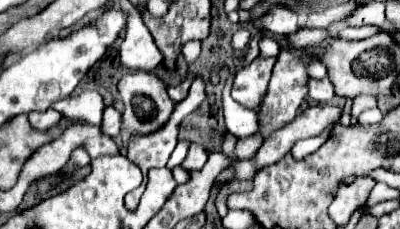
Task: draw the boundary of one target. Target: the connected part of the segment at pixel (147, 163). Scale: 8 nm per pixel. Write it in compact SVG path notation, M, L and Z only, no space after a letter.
M196 79L196 81L192 83L190 91L188 91L188 97L186 97L182 103L176 103L176 107L174 107L174 111L172 111L168 123L164 123L164 125L162 125L158 131L154 131L154 133L136 135L136 137L132 137L132 139L128 141L128 159L140 167L140 171L142 171L142 175L144 175L144 183L142 183L138 189L130 191L130 193L124 197L126 209L134 211L134 209L138 207L140 195L144 193L144 187L146 187L148 169L152 169L152 167L166 167L166 163L168 163L168 159L170 159L170 155L172 155L172 151L174 151L174 147L176 147L176 143L178 143L178 127L180 127L182 119L184 119L188 113L192 113L192 111L204 101L204 97L206 97L206 93L204 93L204 81L202 81L202 79Z

